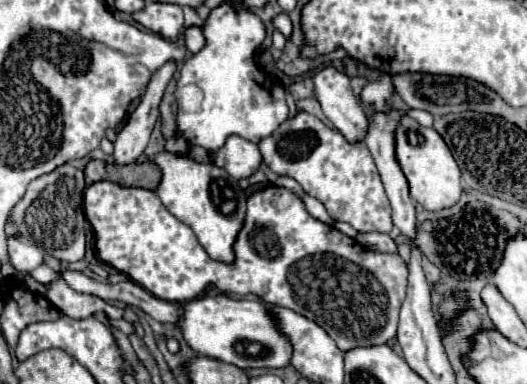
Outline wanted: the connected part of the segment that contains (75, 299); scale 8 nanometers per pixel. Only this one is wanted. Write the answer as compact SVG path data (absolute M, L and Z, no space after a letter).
M45 264L35 268L31 272L31 276L41 284L49 284L49 290L41 296L45 296L49 300L49 304L53 304L53 308L57 308L61 314L65 314L69 318L83 320L83 318L93 316L95 312L107 312L109 318L113 318L113 320L123 318L123 308L113 306L113 310L111 310L111 306L105 300L101 300L99 296L79 294L79 292L71 290L65 284L65 280L61 280L59 272L53 272Z

